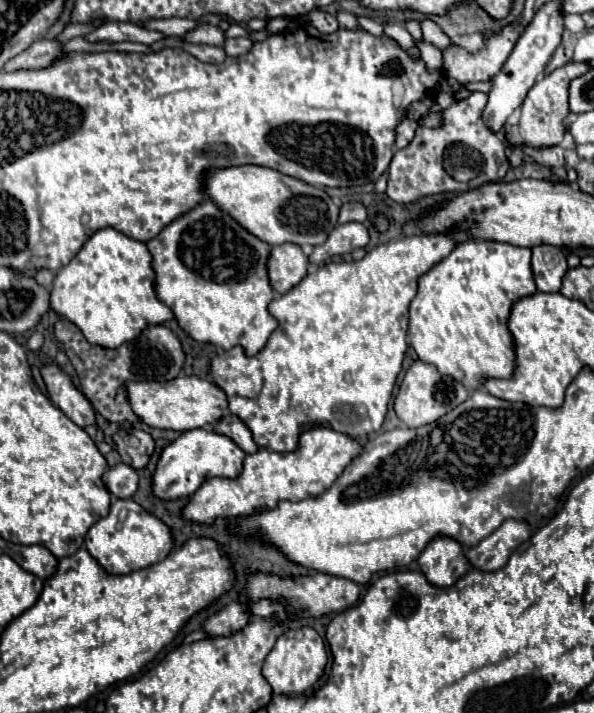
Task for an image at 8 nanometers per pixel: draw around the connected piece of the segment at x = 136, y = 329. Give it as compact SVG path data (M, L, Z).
M103 228L97 230L81 248L81 252L67 264L63 266L55 280L53 280L53 290L51 290L51 308L77 324L83 332L83 336L91 344L99 344L103 348L119 348L125 342L141 336L145 326L153 324L165 324L173 320L173 312L157 300L155 292L155 272L151 266L153 258L147 250L147 246L139 240L133 240L113 228Z

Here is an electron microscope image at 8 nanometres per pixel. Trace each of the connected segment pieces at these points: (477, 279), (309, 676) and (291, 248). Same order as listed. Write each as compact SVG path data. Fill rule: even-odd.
M465 240L439 264L435 264L427 274L419 278L417 296L409 308L409 344L417 352L419 360L433 364L443 376L449 376L469 390L481 390L485 380L509 380L517 368L513 334L509 332L509 312L517 300L523 296L533 296L539 292L559 292L563 276L569 270L565 250L557 246L537 246L533 248L533 262L529 248L513 248L513 244L497 244L493 240Z
M309 626L289 628L277 638L271 654L265 658L263 676L271 684L275 696L277 694L285 694L285 696L303 694L305 690L317 684L317 680L325 672L325 666L327 666L327 648L325 648L323 638Z
M281 244L271 248L269 278L277 294L285 294L289 288L295 288L307 276L307 268L309 258L297 244Z

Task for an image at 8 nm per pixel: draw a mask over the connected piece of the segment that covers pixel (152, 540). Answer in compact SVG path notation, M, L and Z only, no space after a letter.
M115 500L109 514L89 528L85 544L89 554L101 564L101 568L105 568L105 572L119 576L161 562L171 552L173 538L169 528L155 516L147 514L135 500Z

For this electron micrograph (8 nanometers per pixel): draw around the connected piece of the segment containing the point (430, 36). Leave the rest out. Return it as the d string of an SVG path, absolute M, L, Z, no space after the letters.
M423 18L421 30L423 30L423 38L429 40L431 44L435 44L439 50L443 50L443 48L447 48L447 46L451 44L449 36L447 36L447 34L441 30L441 26L439 26L435 20L431 20L431 18Z

